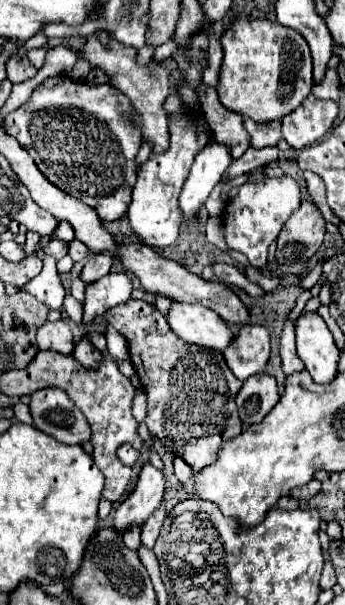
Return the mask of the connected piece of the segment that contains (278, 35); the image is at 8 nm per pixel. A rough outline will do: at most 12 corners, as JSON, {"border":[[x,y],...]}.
{"border":[[239,16],[223,34],[217,94],[255,122],[313,88],[303,36]]}

